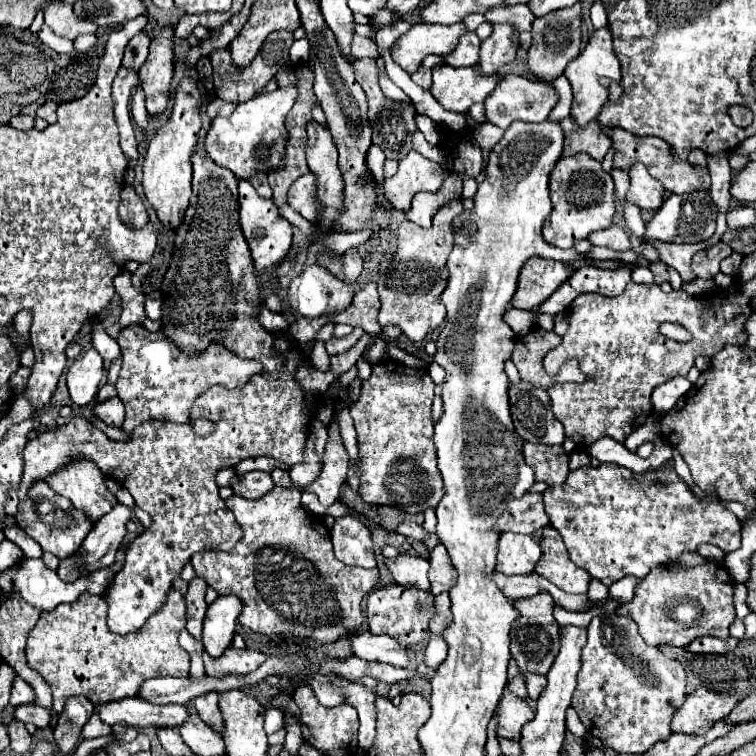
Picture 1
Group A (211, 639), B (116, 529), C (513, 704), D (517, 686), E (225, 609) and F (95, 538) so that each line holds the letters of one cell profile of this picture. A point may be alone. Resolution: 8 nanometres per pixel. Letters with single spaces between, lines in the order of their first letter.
A E
B F
C
D

